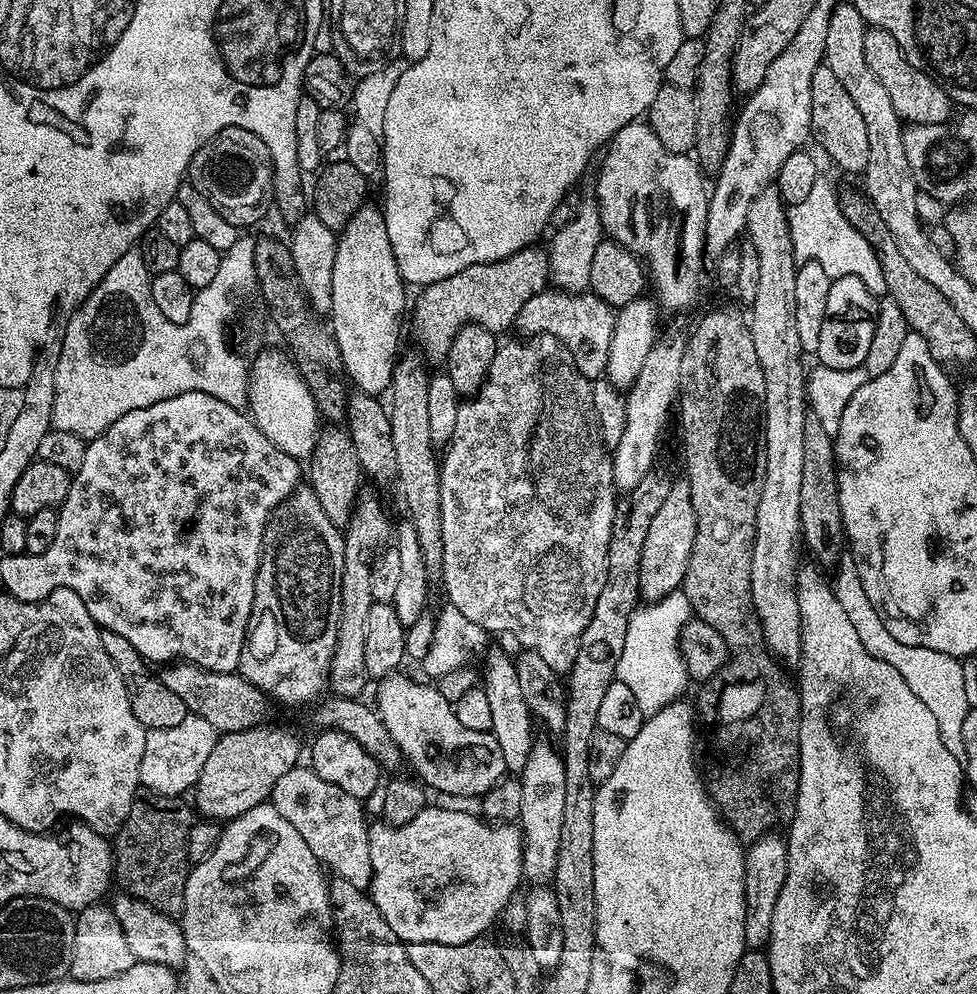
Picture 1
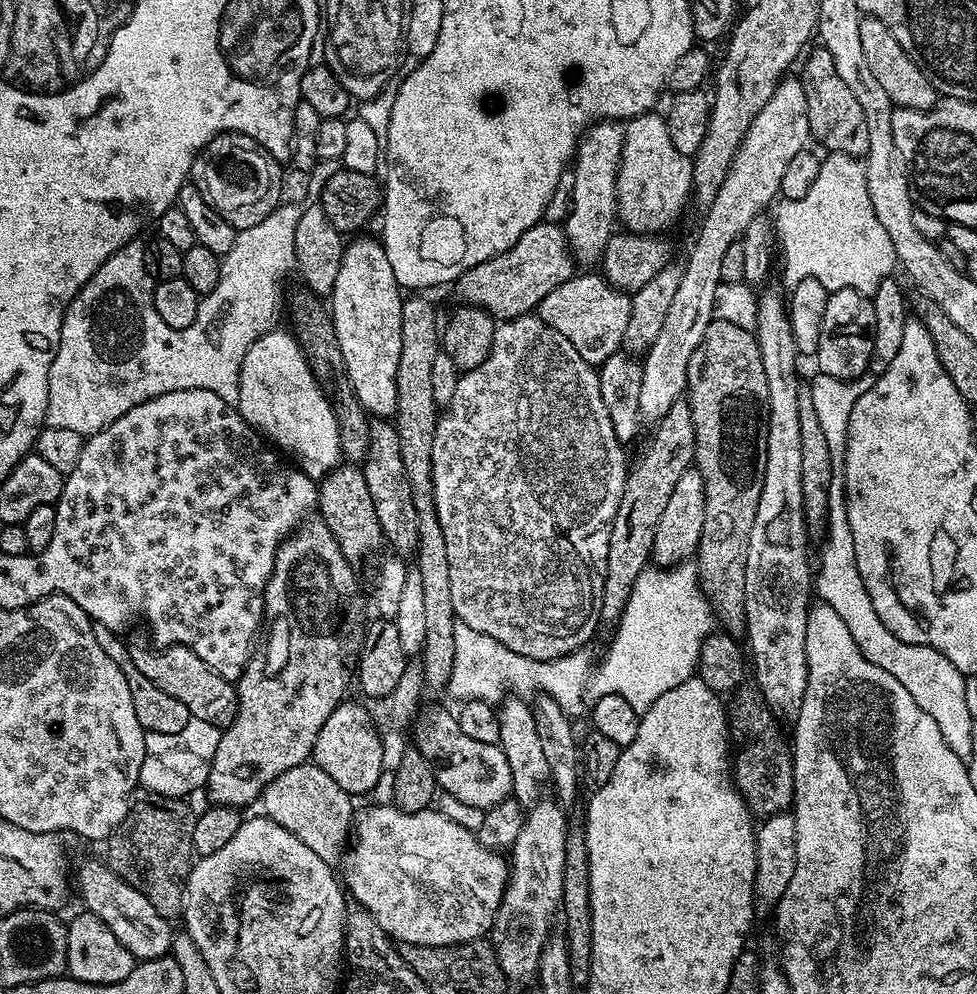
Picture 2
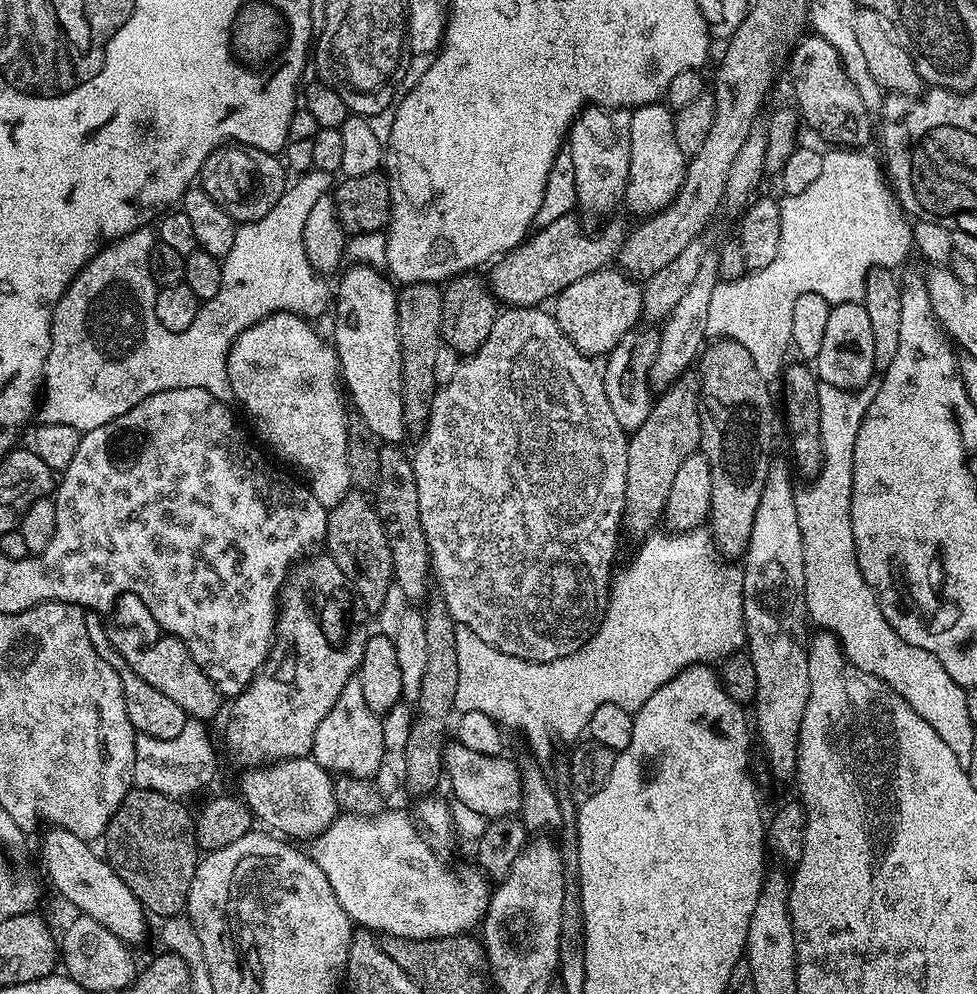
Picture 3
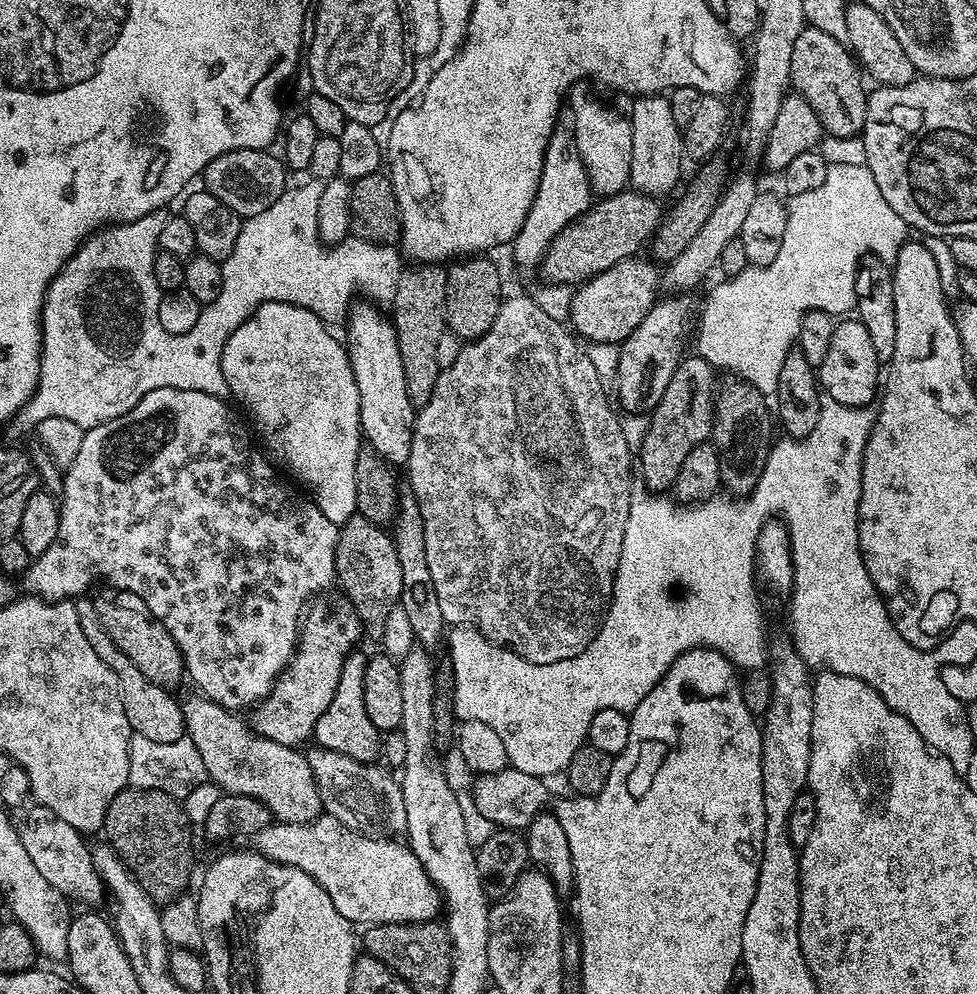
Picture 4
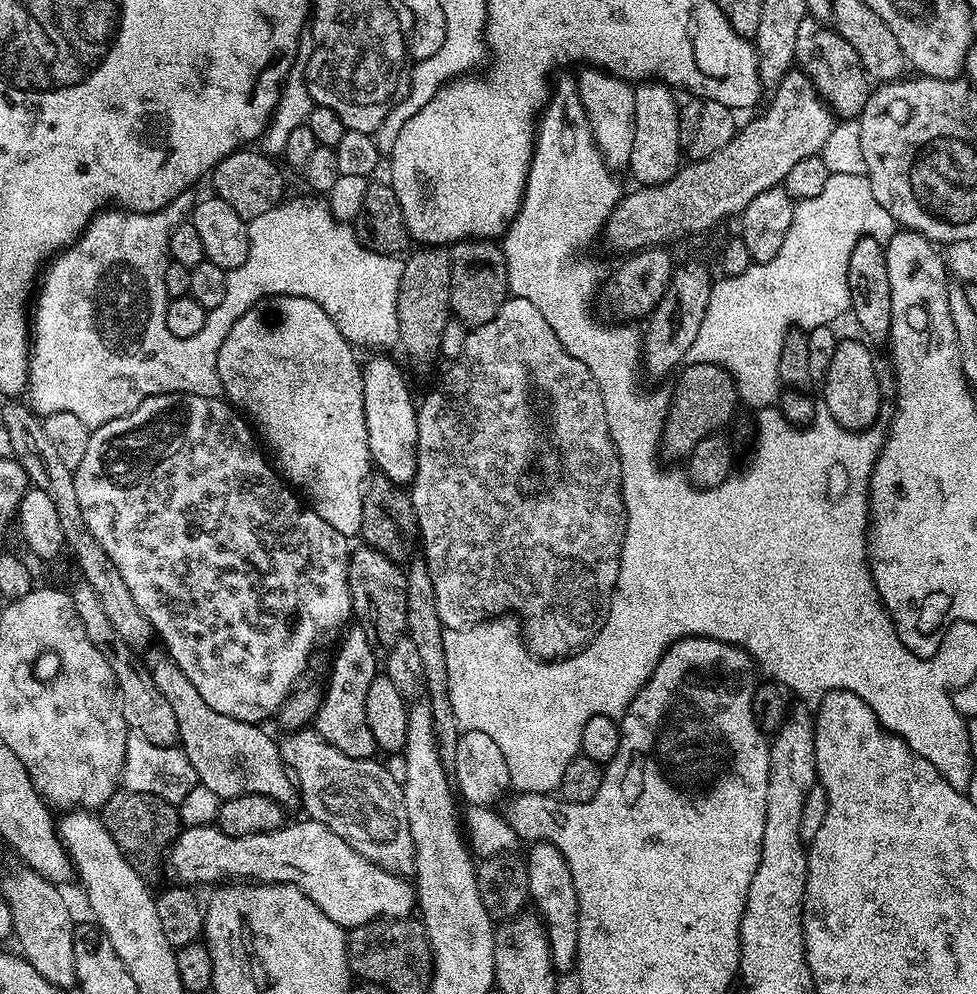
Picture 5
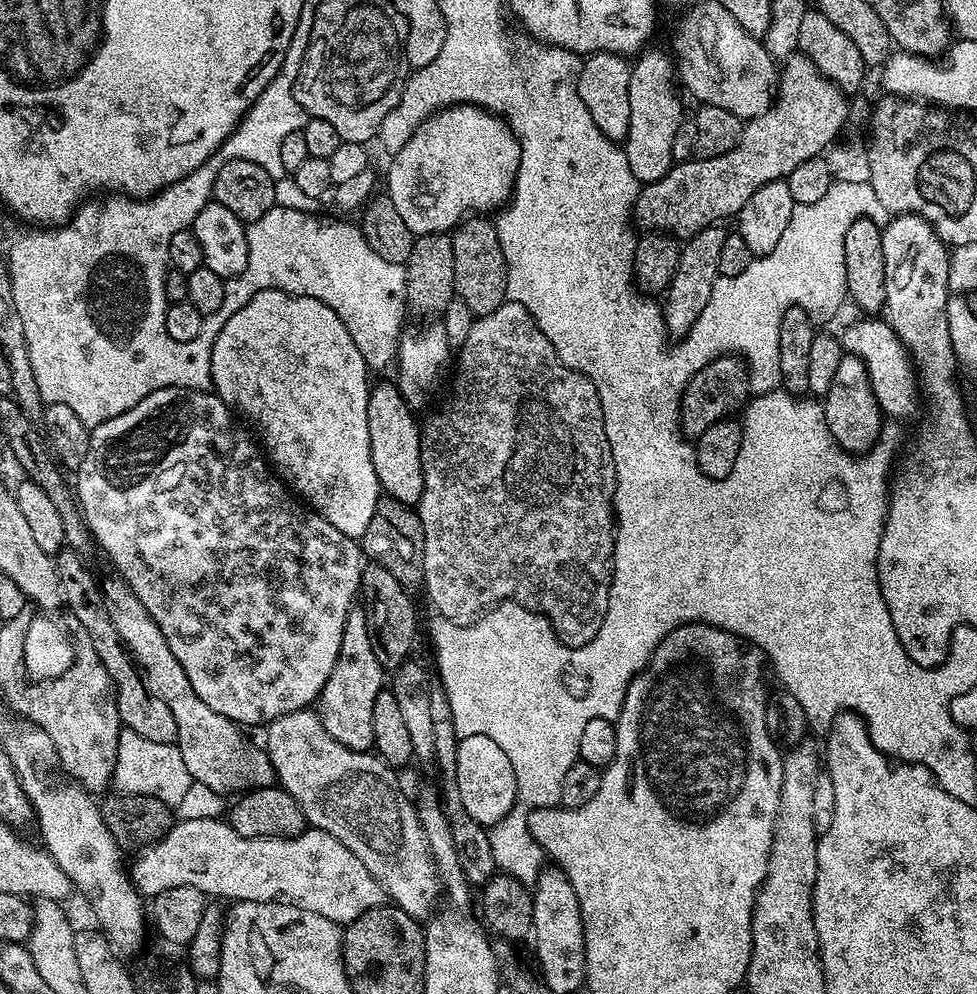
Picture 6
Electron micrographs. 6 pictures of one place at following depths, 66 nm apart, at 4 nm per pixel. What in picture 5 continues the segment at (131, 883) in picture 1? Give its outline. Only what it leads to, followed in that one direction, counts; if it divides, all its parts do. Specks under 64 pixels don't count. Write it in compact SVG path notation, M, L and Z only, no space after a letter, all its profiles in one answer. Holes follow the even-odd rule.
M117 790L99 809L98 815L104 821L106 830L110 830L110 838L118 842L118 850L122 850L124 857L144 874L148 874L159 860L161 863L165 859L182 831L177 805L145 792Z

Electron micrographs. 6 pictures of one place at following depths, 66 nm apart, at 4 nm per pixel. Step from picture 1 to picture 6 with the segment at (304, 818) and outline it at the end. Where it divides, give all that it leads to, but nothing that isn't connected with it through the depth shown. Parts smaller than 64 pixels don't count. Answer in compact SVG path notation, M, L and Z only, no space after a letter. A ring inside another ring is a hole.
M122 578L115 579L103 581L102 584L110 622L114 622L114 630L118 630L131 652L144 677L146 690L170 706L170 714L174 714L174 722L178 725L175 746L182 754L182 762L186 762L186 770L190 770L193 781L210 786L210 790L221 794L243 794L253 788L269 787L273 783L274 773L267 751L263 747L255 748L240 733L243 732L241 725L222 714L214 714L214 710L210 710L210 706L206 706L198 694L194 694L190 678L186 678L186 670L182 670L178 658L174 658L174 650L166 646L166 634L158 630L158 622L150 618L146 606L138 602L138 594L130 590L127 582Z

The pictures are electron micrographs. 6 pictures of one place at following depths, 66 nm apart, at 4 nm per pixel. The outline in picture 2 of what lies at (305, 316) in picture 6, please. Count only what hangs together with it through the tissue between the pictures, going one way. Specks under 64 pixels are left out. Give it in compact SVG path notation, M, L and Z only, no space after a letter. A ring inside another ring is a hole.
M280 331L262 334L246 350L235 407L265 441L271 442L281 453L289 452L294 459L301 460L296 461L300 471L319 482L342 460L338 422L329 397L316 380L296 337L291 331Z

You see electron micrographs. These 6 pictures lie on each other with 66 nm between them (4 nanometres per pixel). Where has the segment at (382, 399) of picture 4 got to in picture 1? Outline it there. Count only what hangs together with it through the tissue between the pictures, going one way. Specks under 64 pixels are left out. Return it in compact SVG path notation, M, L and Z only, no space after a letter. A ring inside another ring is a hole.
M365 206L358 210L358 214L354 214L354 218L350 218L350 222L346 222L344 229L338 234L336 242L336 253L334 254L334 298L332 299L332 310L330 313L330 331L334 339L338 344L338 350L341 351L342 362L344 363L344 370L347 373L347 379L351 381L353 385L359 391L370 394L371 396L379 397L380 392L387 393L392 386L392 372L396 368L396 361L398 359L398 353L400 348L400 323L405 323L406 320L406 308L404 312L404 280L400 277L402 272L402 266L394 258L394 250L390 246L390 238L388 237L388 231L386 230L386 222L384 221L384 213L379 207L371 208L371 206Z

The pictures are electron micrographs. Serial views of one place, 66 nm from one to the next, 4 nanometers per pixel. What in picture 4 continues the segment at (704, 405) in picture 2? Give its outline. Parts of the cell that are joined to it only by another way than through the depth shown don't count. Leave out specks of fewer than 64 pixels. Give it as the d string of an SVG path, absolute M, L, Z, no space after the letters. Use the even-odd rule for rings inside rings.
M736 378L719 389L714 401L711 443L720 455L720 482L736 498L747 497L765 475L764 463L770 460L774 412L769 401L754 386Z

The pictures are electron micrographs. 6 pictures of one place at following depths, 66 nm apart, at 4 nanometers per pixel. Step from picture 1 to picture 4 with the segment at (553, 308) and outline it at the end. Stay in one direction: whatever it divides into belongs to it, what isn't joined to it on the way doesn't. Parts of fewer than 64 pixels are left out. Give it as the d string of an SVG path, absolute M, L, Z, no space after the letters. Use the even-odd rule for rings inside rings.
M635 255L622 262L614 262L610 270L602 270L602 274L585 280L572 292L570 321L577 337L585 336L592 344L619 346L632 333L634 326L650 314L658 299L656 291L662 288L662 272L659 267L655 268L657 265L651 259L640 259Z

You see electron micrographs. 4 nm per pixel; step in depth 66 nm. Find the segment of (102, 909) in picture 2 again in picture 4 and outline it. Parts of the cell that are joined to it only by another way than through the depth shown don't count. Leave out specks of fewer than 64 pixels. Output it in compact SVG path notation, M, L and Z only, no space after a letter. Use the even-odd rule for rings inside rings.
M51 814L36 816L24 825L19 825L19 833L23 846L30 854L31 861L39 873L50 882L50 885L66 896L69 901L84 904L80 906L96 906L100 899L105 899L106 889L98 870L92 861L92 853L84 846L85 837L70 822L62 822Z

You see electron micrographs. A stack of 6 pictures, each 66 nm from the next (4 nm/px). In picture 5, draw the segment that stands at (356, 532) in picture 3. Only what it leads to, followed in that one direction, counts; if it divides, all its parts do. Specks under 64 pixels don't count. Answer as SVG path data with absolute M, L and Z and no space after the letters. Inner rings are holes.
M353 547L348 557L348 585L355 623L380 650L389 650L407 633L405 569L376 548Z

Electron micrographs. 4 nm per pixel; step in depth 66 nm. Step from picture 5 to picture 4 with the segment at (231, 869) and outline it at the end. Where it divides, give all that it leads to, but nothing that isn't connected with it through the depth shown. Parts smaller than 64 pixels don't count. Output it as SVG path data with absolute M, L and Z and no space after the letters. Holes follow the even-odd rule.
M324 814L308 824L272 823L254 837L255 847L266 858L279 864L289 864L314 878L326 894L330 894L330 902L334 902L334 910L342 914L354 926L371 926L374 924L426 924L437 919L442 912L442 897L436 891L435 884L426 874L422 862L418 860L407 843L396 838L380 838L375 840L372 834L361 834L357 829L347 828L332 816Z

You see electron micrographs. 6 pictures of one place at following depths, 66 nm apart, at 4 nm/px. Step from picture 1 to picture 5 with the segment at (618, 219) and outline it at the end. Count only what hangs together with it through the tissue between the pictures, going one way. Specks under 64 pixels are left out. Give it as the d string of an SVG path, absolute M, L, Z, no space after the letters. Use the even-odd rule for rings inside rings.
M644 82L636 88L634 98L634 150L630 154L628 168L635 183L640 186L650 184L661 184L669 180L675 172L679 172L682 167L680 152L682 156L682 141L680 138L680 123L678 122L678 100L675 100L673 89L663 82Z

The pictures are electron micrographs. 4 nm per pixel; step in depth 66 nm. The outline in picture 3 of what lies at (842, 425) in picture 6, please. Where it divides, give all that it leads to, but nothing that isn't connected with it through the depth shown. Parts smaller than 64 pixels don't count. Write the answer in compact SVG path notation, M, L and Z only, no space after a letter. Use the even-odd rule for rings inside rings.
M851 300L830 307L830 319L826 322L822 350L818 350L818 358L814 361L814 371L821 384L849 390L864 388L866 382L877 375L874 366L874 330L863 303Z

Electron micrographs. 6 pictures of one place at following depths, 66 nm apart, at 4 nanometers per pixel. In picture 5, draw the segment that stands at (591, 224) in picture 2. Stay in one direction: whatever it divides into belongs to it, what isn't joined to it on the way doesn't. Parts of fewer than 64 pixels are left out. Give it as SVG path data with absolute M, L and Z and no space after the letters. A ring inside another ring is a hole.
M588 66L583 69L581 76L575 77L576 89L582 98L582 106L586 110L588 125L592 131L594 142L602 154L602 158L608 163L609 168L613 170L622 170L628 168L630 154L634 150L634 98L636 97L636 88L629 81L611 76L602 68Z

